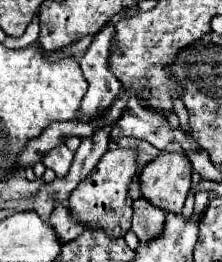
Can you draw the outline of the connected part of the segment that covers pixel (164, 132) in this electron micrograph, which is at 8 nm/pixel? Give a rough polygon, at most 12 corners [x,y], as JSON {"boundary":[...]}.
{"boundary":[[139,99],[127,101],[111,131],[149,141],[165,149],[169,141],[185,151],[199,147],[191,135],[173,131],[165,117],[143,109]]}

